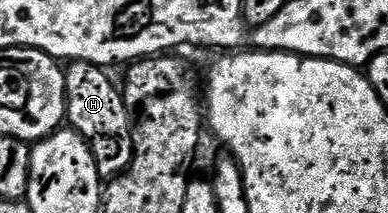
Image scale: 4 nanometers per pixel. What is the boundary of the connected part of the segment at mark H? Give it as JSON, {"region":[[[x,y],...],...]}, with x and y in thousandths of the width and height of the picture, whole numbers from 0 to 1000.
{"region":[[[186,291],[168,315],[170,573],[222,662],[265,840],[302,836],[335,784],[345,737],[340,559],[325,521],[325,474],[307,408],[281,366],[276,333],[247,300]]]}

